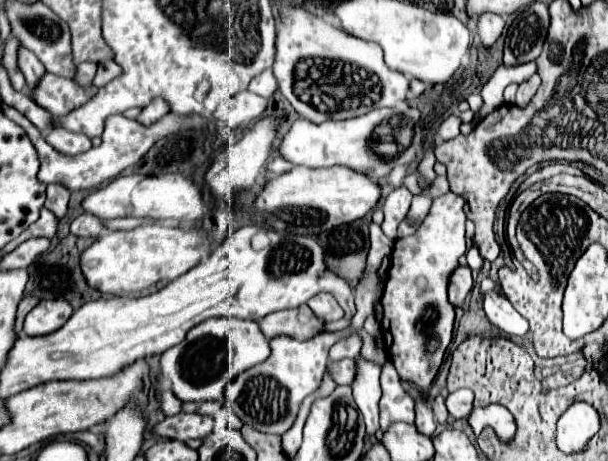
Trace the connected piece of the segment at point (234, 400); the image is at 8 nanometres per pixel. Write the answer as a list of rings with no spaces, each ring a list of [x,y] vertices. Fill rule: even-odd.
[[[351,331],[319,333],[307,341],[273,337],[269,341],[271,355],[263,363],[239,373],[237,379],[225,387],[223,407],[233,411],[245,425],[251,425],[257,431],[283,435],[293,425],[301,401],[321,385],[329,361],[329,347],[349,333]]]

